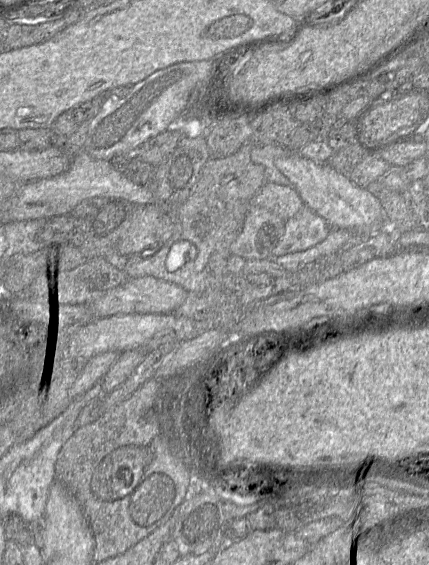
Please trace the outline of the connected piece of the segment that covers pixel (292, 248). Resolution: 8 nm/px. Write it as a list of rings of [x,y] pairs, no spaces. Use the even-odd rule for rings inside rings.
[[[304,204],[294,217],[285,221],[283,234],[275,244],[271,258],[305,251],[325,240],[330,232],[331,226]]]

